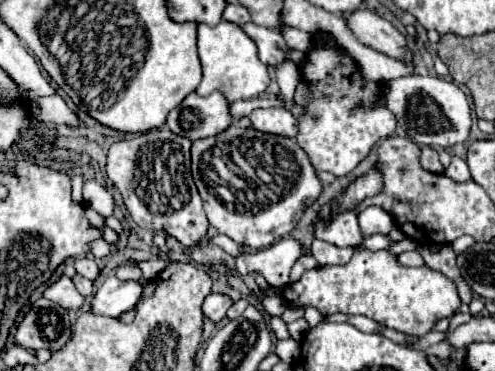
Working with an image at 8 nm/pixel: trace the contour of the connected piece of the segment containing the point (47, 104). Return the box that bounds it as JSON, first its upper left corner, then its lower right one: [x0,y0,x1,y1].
[33,96,77,126]

